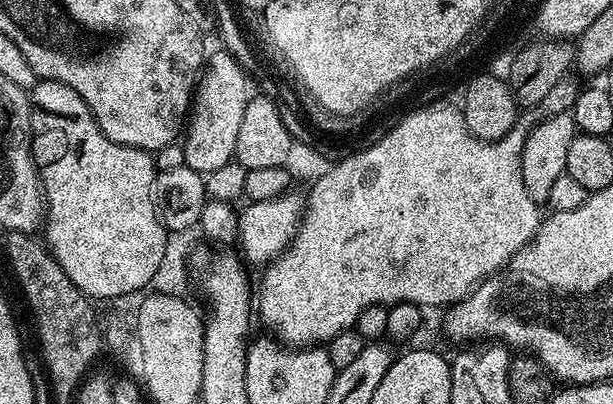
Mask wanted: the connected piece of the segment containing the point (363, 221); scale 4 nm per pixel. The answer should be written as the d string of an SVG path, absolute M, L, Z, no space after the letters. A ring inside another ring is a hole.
M568 74L564 76L560 81L556 81L555 87L553 87L550 92L544 96L544 101L540 101L540 105L536 110L530 109L525 113L519 114L517 123L514 124L514 128L505 135L500 137L496 141L491 143L485 143L483 139L477 139L468 128L466 128L466 119L462 116L461 110L457 106L449 107L448 104L444 103L445 101L435 102L433 105L420 106L417 109L411 110L409 113L403 114L401 118L397 120L397 123L393 128L391 128L382 139L376 141L375 144L371 145L368 148L365 148L362 151L355 151L353 153L347 154L345 157L339 158L336 164L333 164L328 171L319 174L317 178L313 181L314 188L311 189L310 195L306 199L306 210L302 212L302 223L298 226L298 231L294 235L293 241L286 246L286 250L274 260L273 263L269 264L265 268L266 271L262 275L262 288L257 288L256 291L256 315L262 318L262 323L267 327L267 332L273 333L283 344L286 345L326 345L329 344L332 337L336 337L336 333L341 331L351 330L357 324L360 313L364 313L364 309L368 309L372 305L377 303L383 305L389 305L391 303L415 303L418 307L423 309L429 309L429 307L442 307L441 309L449 308L451 305L458 303L461 299L465 299L483 279L490 278L491 275L497 275L503 267L506 266L506 263L512 256L514 256L520 249L524 249L528 246L534 239L534 234L538 232L538 224L540 222L540 211L539 204L532 201L532 197L528 197L528 189L524 189L524 173L522 172L522 154L524 153L524 141L528 137L528 133L533 127L538 124L539 119L546 119L550 115L564 115L570 112L573 112L574 102L578 96L580 90L580 83L577 83L574 80L575 76L573 74Z

